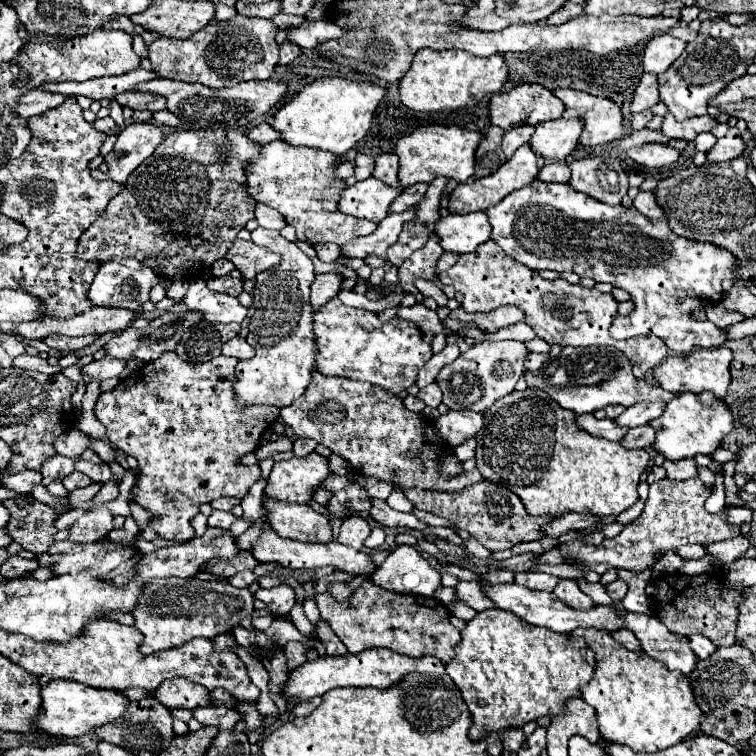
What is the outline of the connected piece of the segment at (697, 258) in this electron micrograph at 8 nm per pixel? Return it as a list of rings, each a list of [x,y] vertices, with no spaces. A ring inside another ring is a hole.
[[[534,180],[526,188],[514,190],[500,204],[488,208],[486,214],[492,224],[492,240],[520,264],[532,270],[570,270],[576,272],[580,278],[586,276],[596,282],[610,282],[612,286],[626,290],[632,296],[634,310],[628,316],[616,316],[610,326],[612,338],[624,340],[638,334],[656,334],[676,354],[688,354],[696,348],[710,348],[726,342],[720,328],[716,328],[714,324],[692,320],[690,312],[720,302],[724,294],[722,282],[726,278],[730,278],[732,282],[740,282],[740,260],[736,260],[728,250],[716,244],[676,236],[668,226],[668,216],[648,220],[634,206],[626,208],[624,204],[600,204],[598,200],[576,192],[570,184],[546,184],[540,180]]]

